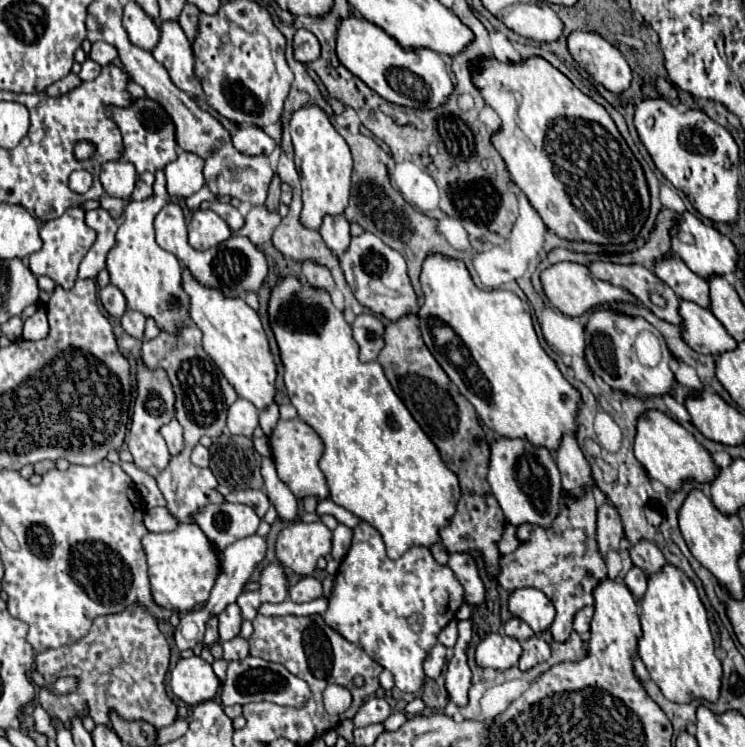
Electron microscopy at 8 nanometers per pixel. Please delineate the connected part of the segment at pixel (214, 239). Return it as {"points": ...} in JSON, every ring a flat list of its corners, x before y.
{"points":[[196,210,188,224,188,242,196,250,218,246,232,236,228,224,212,210]]}

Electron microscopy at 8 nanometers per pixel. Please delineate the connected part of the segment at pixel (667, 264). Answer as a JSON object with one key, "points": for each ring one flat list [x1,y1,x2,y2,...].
{"points":[[668,256,656,262,656,276,666,282,678,298,696,302,702,308,710,308,710,286,698,274,694,274,678,256]]}

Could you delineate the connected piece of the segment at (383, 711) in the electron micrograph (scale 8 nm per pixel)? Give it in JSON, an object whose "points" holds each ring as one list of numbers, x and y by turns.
{"points":[[372,696,360,706,360,710,352,718,352,722,358,728,360,726,370,726,370,724,382,724,390,714,392,714,390,704,380,696]]}

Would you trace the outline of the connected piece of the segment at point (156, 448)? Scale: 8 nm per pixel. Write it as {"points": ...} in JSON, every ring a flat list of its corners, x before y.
{"points":[[138,362,136,382,138,382,136,384,138,392,136,392,136,400,134,400,128,448,130,448,132,456,134,456,134,464,138,468,142,468,144,472,148,472,150,476,156,476,156,474,160,474,160,470,164,470,164,466,170,460,170,454,168,454,166,442,164,442,164,438,160,434,160,428,174,418,174,414,176,414,174,400,176,398,174,398,172,384,170,384,170,378,168,378,164,368,154,368,152,370,144,362]]}

